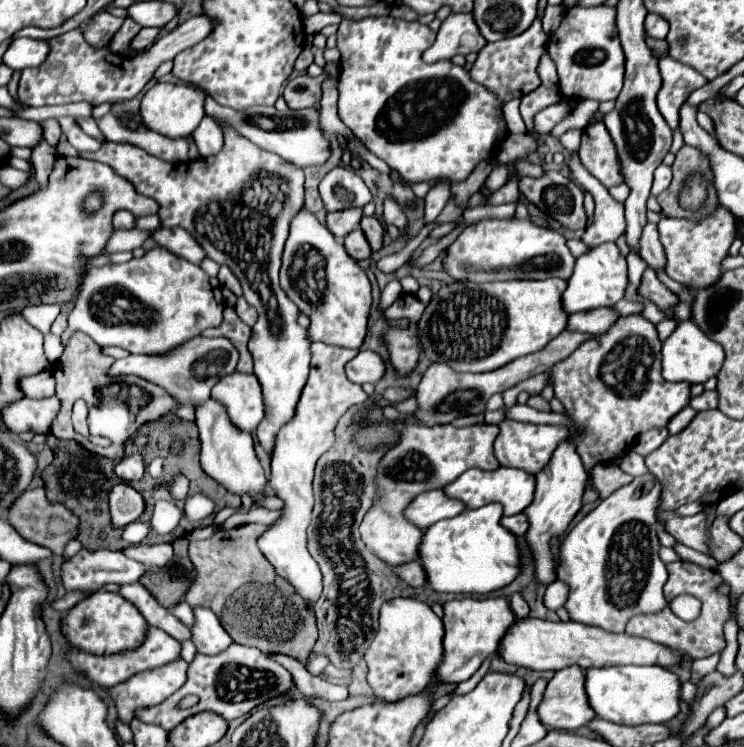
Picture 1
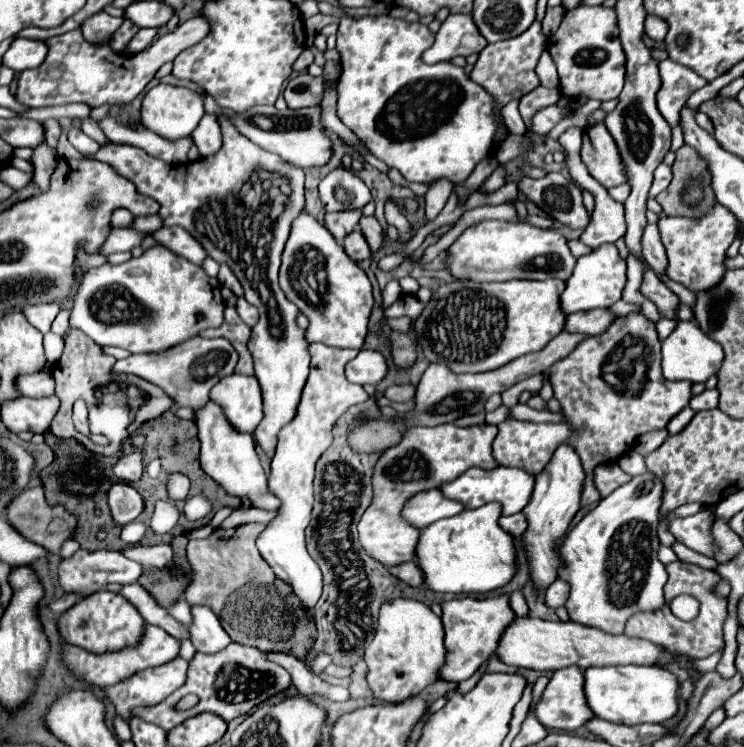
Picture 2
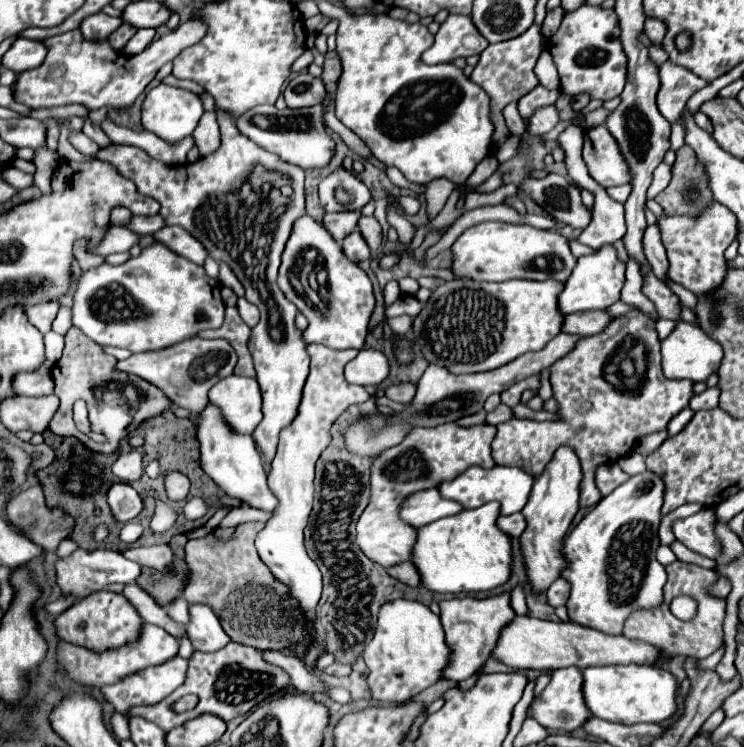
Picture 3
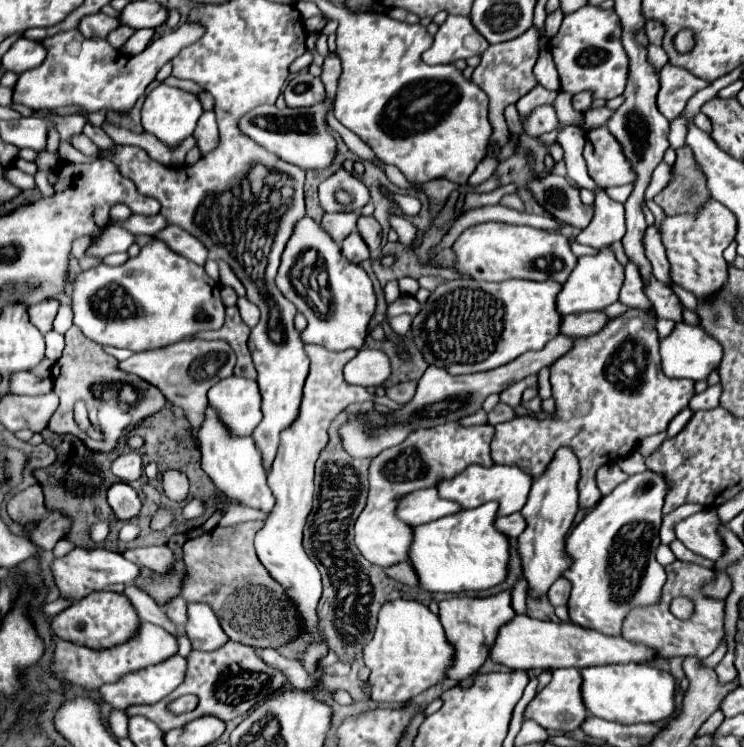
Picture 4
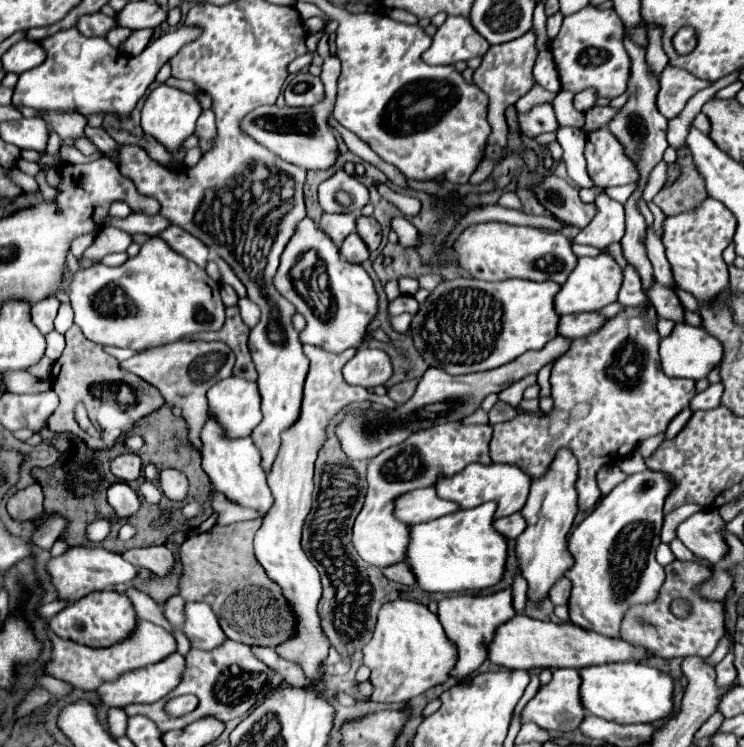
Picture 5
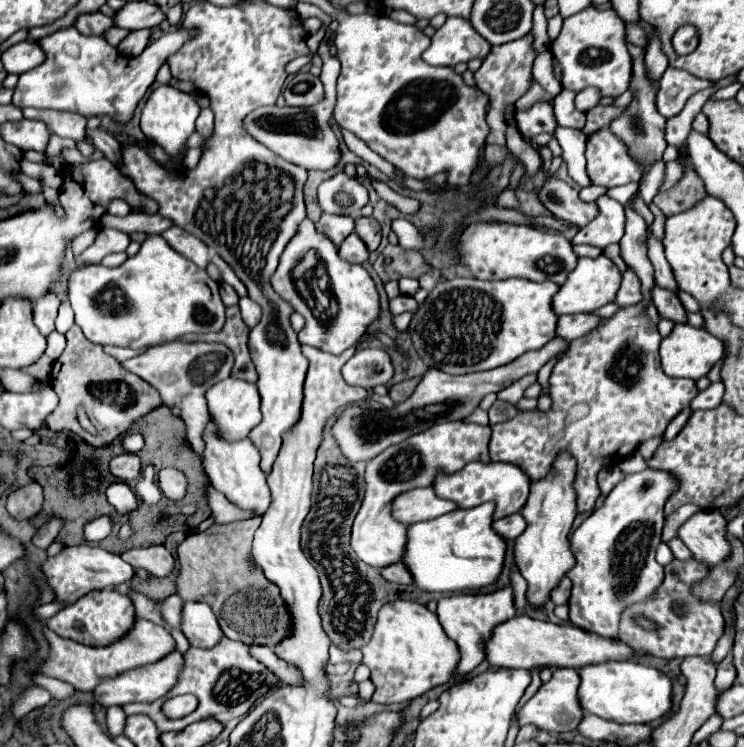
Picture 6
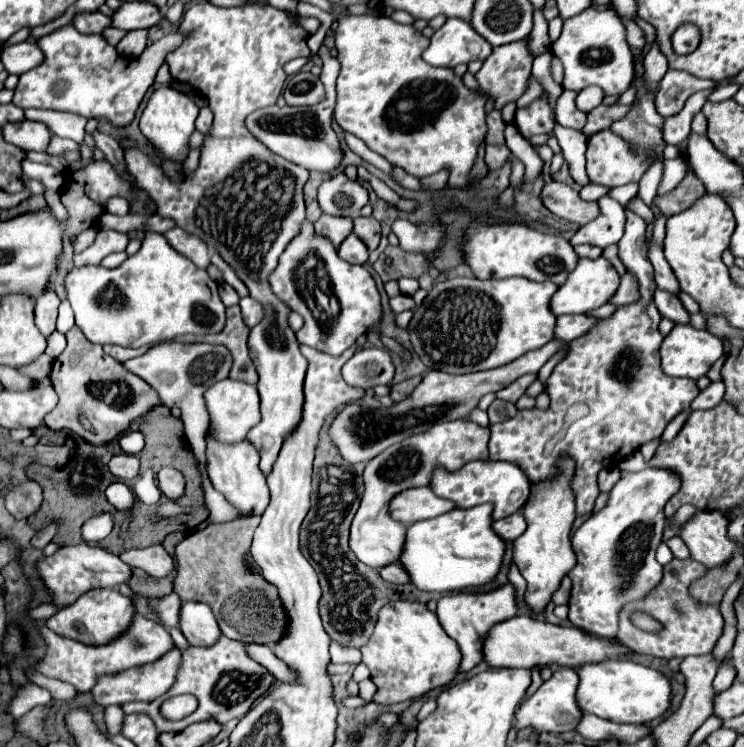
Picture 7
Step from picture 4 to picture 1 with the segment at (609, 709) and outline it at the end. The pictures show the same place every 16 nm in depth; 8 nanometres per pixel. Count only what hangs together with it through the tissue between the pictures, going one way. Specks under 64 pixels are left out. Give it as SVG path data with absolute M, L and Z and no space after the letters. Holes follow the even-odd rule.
M606 666L586 670L586 696L596 716L616 724L662 724L680 710L678 676L662 666Z

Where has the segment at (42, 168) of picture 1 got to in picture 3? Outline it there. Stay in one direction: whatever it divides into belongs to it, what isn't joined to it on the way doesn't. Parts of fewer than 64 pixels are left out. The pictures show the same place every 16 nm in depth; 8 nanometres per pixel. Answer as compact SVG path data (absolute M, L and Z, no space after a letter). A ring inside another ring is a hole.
M46 146L36 150L36 158L34 158L34 164L36 164L36 174L34 174L34 182L36 186L40 188L42 194L48 194L50 192L50 174L56 170L58 166L58 154L48 150Z

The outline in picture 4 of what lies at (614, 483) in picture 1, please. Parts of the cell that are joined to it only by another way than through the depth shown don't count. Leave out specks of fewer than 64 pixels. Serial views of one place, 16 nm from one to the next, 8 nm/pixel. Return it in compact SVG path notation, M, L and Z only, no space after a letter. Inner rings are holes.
M610 464L610 466L602 466L598 472L596 472L596 482L598 482L598 488L600 492L606 496L610 494L620 482L624 482L628 478L628 474L624 474L618 464Z

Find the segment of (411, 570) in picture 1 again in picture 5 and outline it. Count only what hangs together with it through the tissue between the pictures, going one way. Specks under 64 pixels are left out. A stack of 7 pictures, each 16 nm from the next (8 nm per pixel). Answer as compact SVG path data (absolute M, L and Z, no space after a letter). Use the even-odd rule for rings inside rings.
M404 562L384 568L384 576L392 582L398 582L398 584L414 584L414 576L412 576L410 568L404 566Z

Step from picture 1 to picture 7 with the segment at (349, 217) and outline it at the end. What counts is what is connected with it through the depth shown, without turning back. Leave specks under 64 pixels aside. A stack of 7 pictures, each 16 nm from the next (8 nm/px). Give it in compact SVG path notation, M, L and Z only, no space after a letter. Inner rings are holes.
M322 214L318 222L314 222L314 232L328 238L334 248L342 244L342 240L352 232L352 218L338 218L338 216L328 216Z

